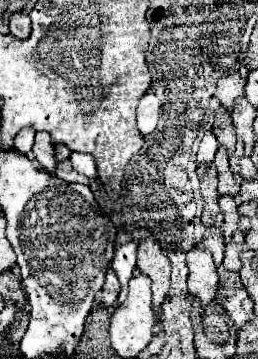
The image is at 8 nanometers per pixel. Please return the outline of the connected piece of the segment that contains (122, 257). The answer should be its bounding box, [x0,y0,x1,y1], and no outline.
[112,243,136,303]

